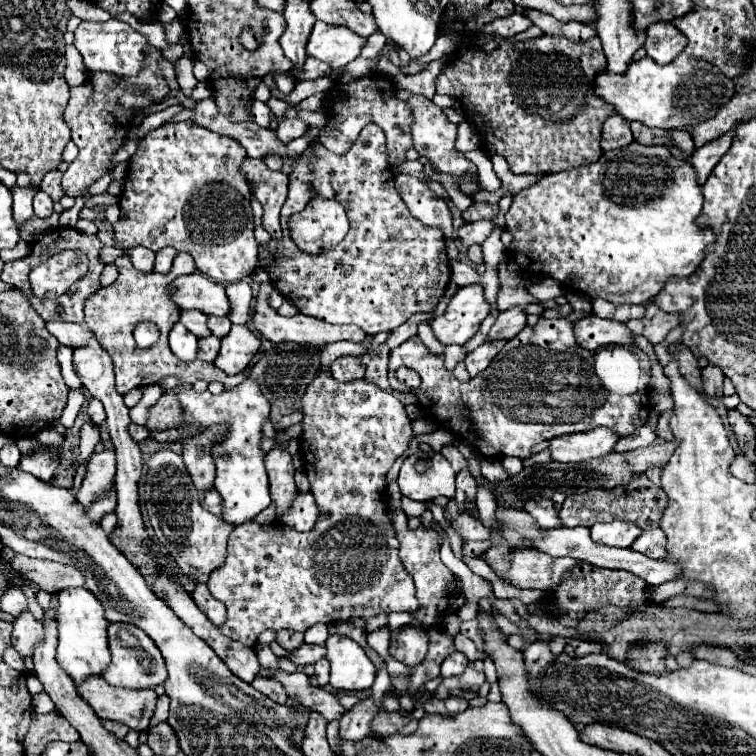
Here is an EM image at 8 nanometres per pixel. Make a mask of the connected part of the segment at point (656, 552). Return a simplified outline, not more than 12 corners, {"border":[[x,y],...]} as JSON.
{"border":[[642,532],[632,550],[648,558],[664,558],[664,532]]}

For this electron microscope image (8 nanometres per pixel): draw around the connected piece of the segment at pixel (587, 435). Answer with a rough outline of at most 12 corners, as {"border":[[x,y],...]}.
{"border":[[598,426],[550,440],[556,462],[610,454],[620,436]]}

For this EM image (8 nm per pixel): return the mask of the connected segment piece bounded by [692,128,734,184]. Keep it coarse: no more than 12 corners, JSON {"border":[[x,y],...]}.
{"border":[[734,128],[700,146],[692,154],[692,166],[700,184],[730,150]]}

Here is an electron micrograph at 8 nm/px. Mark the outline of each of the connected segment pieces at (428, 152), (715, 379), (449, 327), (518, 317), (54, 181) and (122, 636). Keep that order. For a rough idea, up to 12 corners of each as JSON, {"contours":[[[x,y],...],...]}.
{"contours":[[[410,96],[418,154],[456,188],[478,168],[456,150],[456,126],[432,100]],[[708,364],[702,370],[704,392],[722,396],[724,372]],[[480,284],[458,288],[430,322],[442,344],[466,344],[490,314]],[[524,308],[496,316],[488,338],[514,338],[526,326]],[[50,170],[40,184],[54,202],[62,198],[60,170]],[[112,622],[108,684],[154,688],[168,676],[158,646],[134,624]]]}

